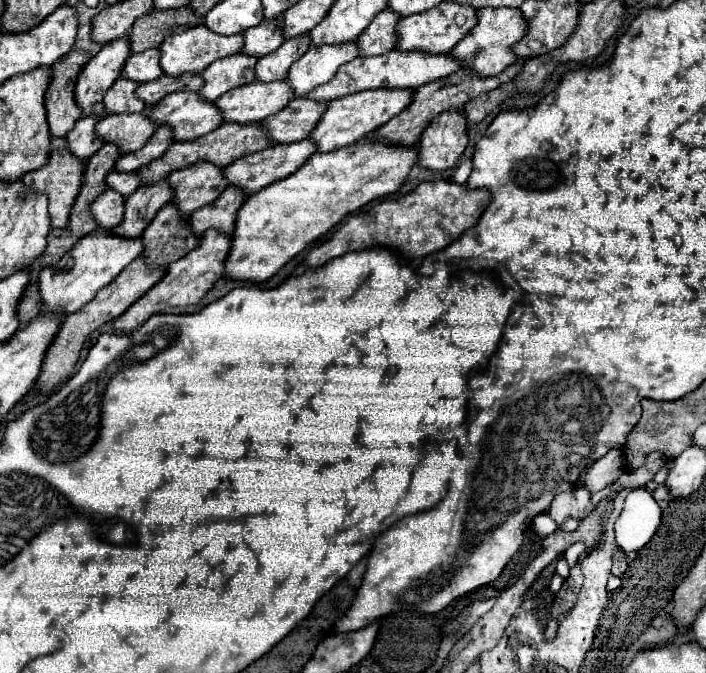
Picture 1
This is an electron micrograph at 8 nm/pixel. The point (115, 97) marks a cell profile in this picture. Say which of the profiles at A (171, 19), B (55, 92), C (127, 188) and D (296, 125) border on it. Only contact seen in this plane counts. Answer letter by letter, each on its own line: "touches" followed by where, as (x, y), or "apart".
A: apart
B: apart
C: apart
D: apart

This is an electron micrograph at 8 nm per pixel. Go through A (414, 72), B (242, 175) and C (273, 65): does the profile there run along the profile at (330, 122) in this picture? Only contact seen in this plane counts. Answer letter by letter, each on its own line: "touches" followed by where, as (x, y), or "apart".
A: touches (372, 89)
B: touches (313, 142)
C: apart

